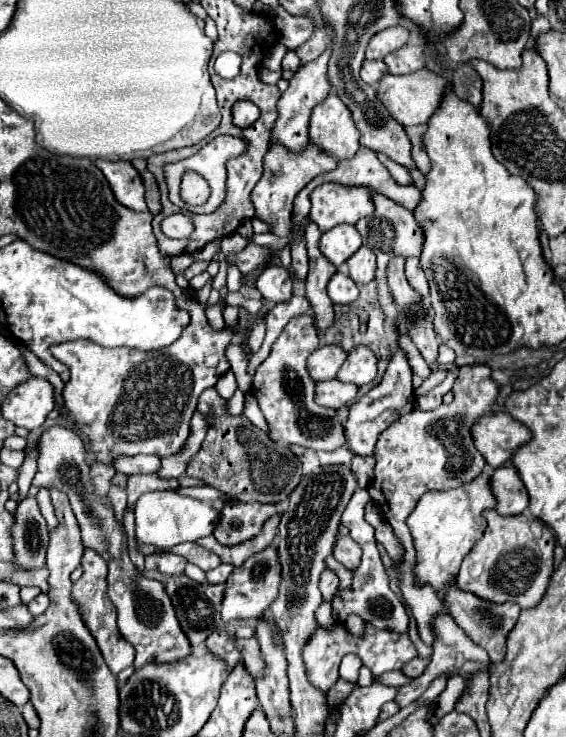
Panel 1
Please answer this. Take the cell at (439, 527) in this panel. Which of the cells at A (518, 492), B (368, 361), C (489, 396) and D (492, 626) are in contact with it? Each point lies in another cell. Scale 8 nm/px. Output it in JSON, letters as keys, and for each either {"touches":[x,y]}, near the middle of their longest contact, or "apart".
{"A":{"touches":[492,492]},"B":"apart","C":{"touches":[415,567]},"D":{"touches":[446,586]}}

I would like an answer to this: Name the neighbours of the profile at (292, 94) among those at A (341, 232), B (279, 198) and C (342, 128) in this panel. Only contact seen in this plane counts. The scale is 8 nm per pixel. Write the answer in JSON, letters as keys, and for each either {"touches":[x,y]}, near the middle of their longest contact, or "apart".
{"A":"apart","B":{"touches":[287,148]},"C":{"touches":[312,112]}}

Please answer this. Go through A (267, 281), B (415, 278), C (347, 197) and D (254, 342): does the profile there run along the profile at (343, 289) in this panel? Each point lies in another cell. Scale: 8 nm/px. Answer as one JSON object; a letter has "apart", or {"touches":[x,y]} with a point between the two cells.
{"A":"apart","B":"apart","C":"apart","D":"apart"}

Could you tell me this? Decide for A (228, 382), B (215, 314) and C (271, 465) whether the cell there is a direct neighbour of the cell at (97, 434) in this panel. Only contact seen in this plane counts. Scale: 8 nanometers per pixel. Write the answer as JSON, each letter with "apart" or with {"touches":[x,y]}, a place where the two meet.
{"A":{"touches":[220,377]},"B":{"touches":[209,322]},"C":{"touches":[200,394]}}

